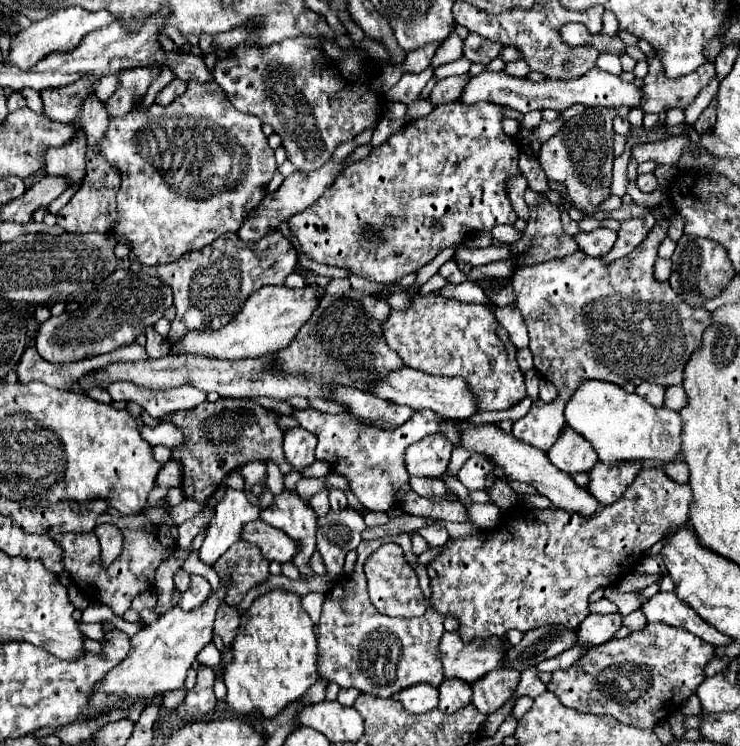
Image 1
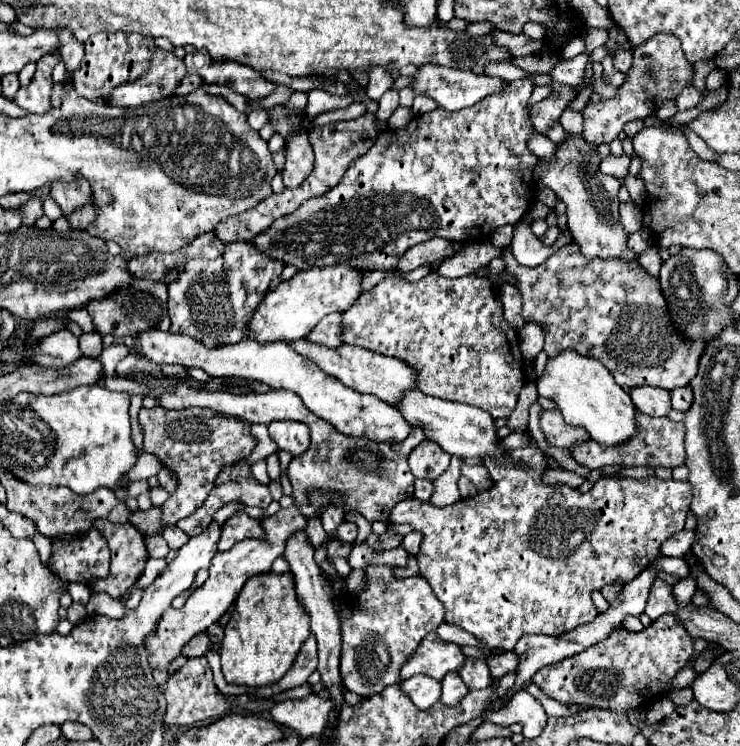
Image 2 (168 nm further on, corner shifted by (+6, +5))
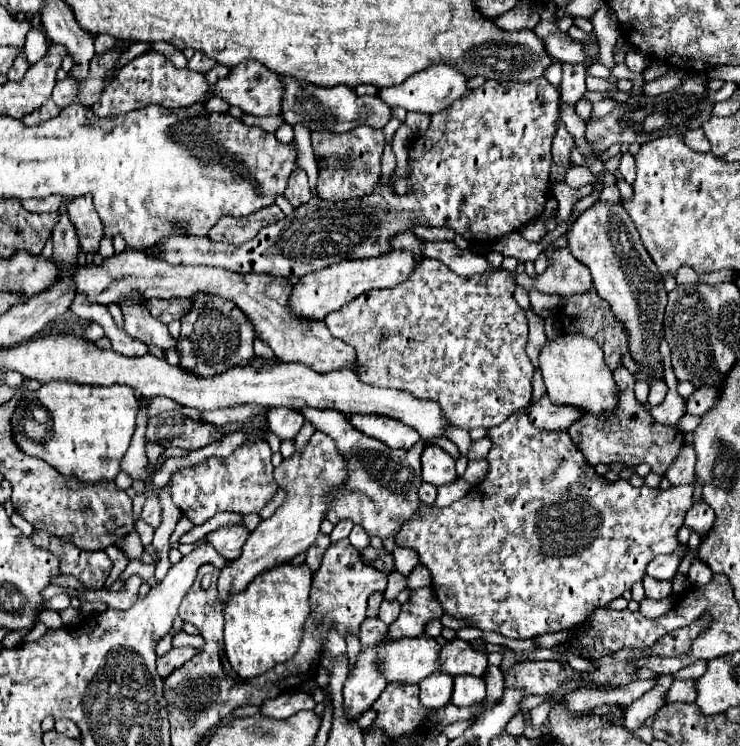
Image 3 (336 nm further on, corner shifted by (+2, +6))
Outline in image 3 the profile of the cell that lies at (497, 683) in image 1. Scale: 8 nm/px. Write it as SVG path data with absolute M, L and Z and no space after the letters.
M453 639L441 647L439 655L439 671L455 677L455 675L477 675L481 677L487 669L487 657L477 651L471 643L461 639Z

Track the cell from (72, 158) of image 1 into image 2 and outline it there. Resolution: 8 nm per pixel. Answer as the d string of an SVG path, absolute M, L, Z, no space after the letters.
M75 178L75 182L53 182L49 194L61 206L63 214L71 214L79 208L87 198L91 198L91 186L85 178Z

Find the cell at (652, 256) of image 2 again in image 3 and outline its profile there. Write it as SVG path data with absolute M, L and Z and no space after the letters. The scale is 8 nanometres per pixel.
M662 327L661 330L659 352L661 353L665 367L664 381L668 386L668 392L665 401L663 401L659 407L651 407L651 415L653 415L655 421L661 423L661 425L677 427L679 419L685 415L685 401L683 401L683 399L679 397L679 393L677 393L678 381L673 371L670 347L665 339L664 327Z

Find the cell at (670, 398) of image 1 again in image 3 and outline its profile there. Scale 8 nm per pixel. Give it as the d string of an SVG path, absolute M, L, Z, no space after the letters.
M701 387L687 399L687 413L701 417L703 413L707 413L707 409L713 409L717 399L719 399L719 389Z

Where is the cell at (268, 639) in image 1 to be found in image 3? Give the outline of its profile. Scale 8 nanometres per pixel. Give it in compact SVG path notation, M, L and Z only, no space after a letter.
M281 563L257 575L245 591L229 597L223 607L225 653L241 679L257 677L295 655L309 617L309 591L311 571L307 565Z

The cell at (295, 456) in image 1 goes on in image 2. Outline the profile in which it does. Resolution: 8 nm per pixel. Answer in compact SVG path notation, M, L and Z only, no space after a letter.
M271 422L269 436L281 450L287 450L293 456L303 454L311 444L309 430L301 422Z

